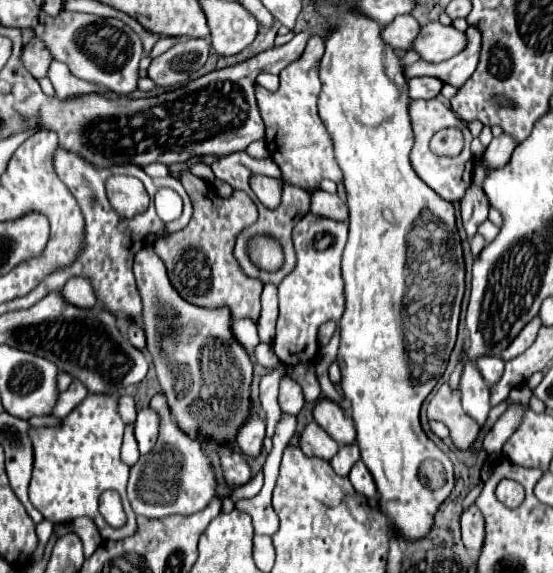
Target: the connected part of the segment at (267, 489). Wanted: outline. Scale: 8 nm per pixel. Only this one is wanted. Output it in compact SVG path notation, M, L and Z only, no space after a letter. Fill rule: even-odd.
M263 465L265 483L263 489L253 499L243 499L235 503L235 507L253 519L255 535L273 535L277 531L277 513L271 507L271 493L275 487L275 479L279 475L277 469L269 469L269 465Z

